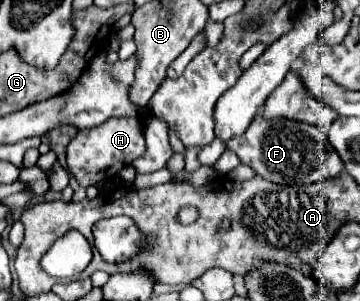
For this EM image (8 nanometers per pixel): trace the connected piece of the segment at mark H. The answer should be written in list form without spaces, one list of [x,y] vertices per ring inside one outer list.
[[[110,118],[108,122],[80,130],[78,136],[68,144],[68,168],[72,176],[82,184],[82,186],[92,186],[102,182],[104,178],[114,178],[124,166],[132,164],[136,158],[140,158],[146,150],[144,144],[144,130],[138,120],[132,118]]]

